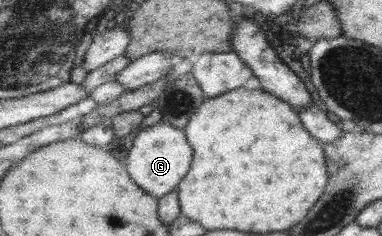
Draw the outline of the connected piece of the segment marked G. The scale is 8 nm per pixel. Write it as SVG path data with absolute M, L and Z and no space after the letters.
M160 121L147 123L134 138L124 161L134 181L149 195L161 199L176 192L181 181L189 174L193 164L193 146L185 134L185 130Z

